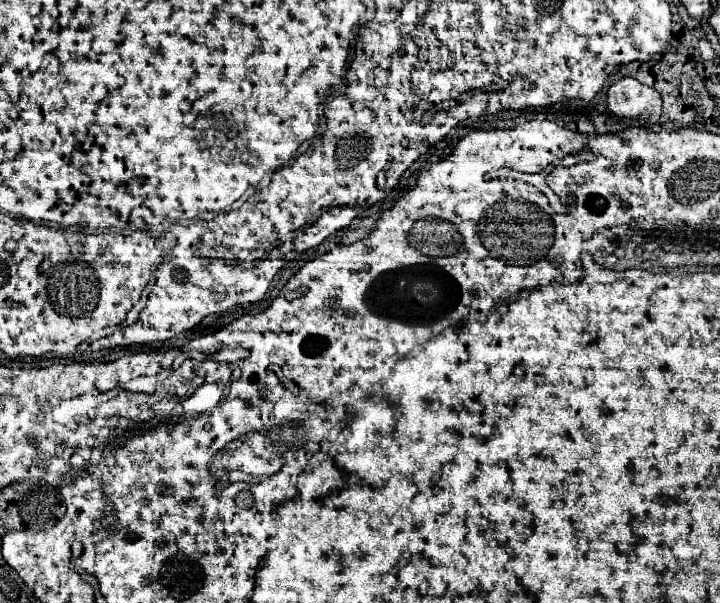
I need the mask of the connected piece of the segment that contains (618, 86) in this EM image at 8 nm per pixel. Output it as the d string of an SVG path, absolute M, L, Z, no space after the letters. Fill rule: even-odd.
M624 77L608 89L608 111L628 119L660 119L662 99L656 89L642 85L632 77Z

